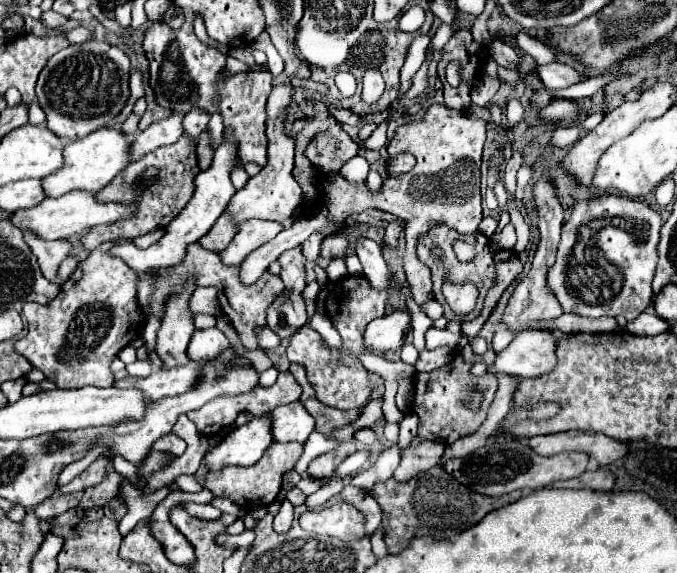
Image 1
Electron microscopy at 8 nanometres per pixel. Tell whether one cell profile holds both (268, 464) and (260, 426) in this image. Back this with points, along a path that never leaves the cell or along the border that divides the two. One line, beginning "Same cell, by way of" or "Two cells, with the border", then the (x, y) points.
Two cells, with the border (208, 471), (218, 471), (226, 466), (233, 465), (253, 466), (266, 453), (270, 444), (275, 441)

